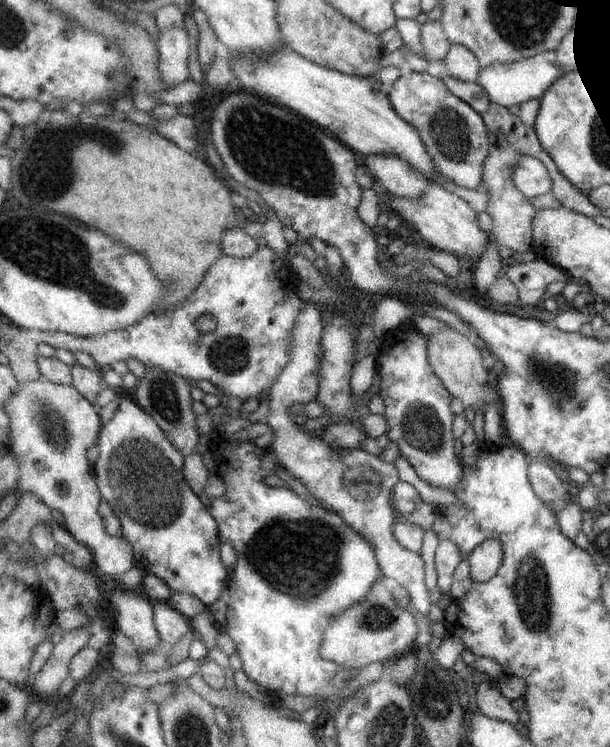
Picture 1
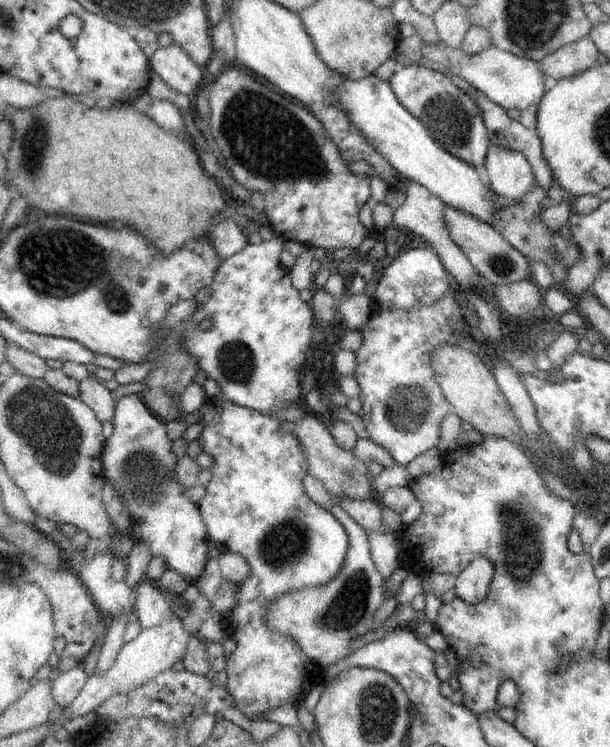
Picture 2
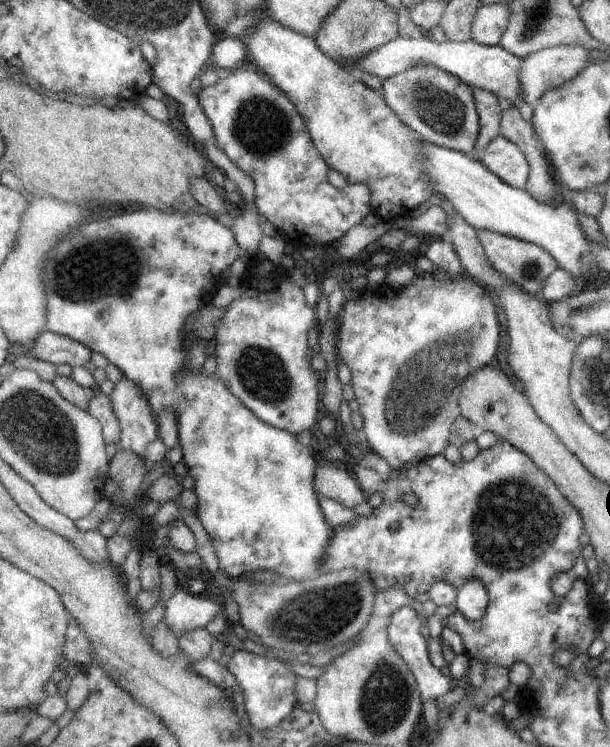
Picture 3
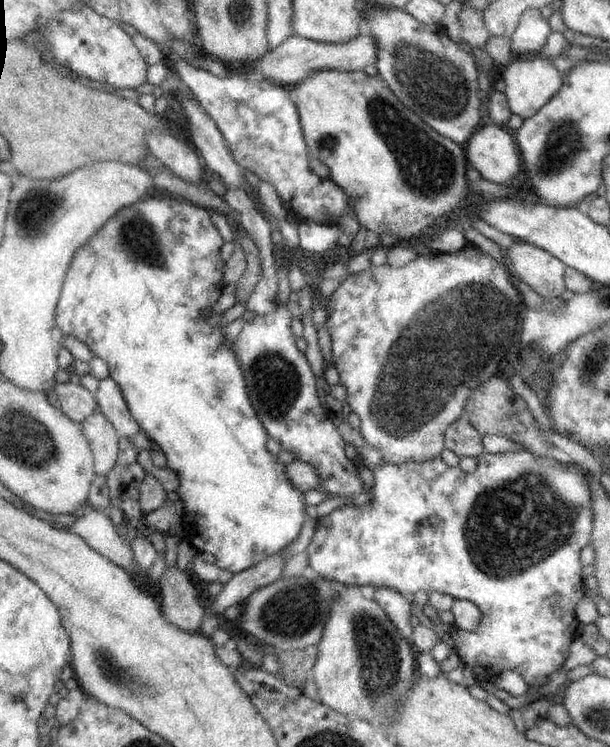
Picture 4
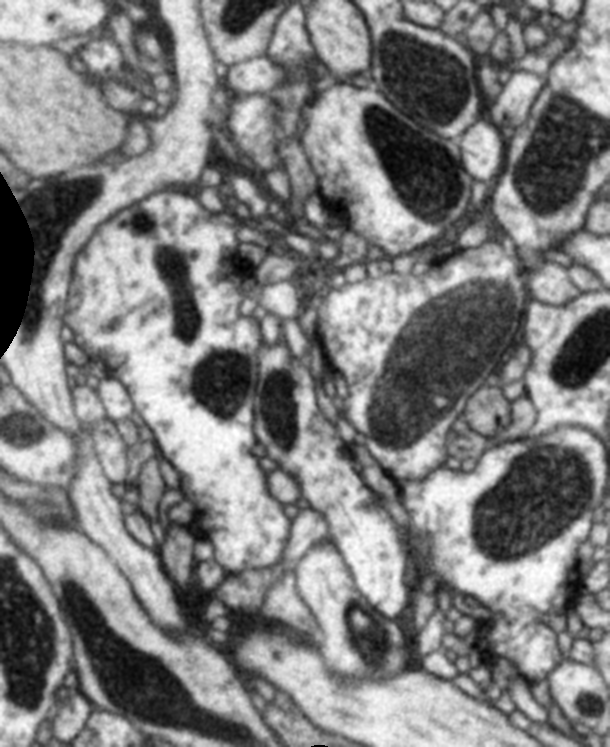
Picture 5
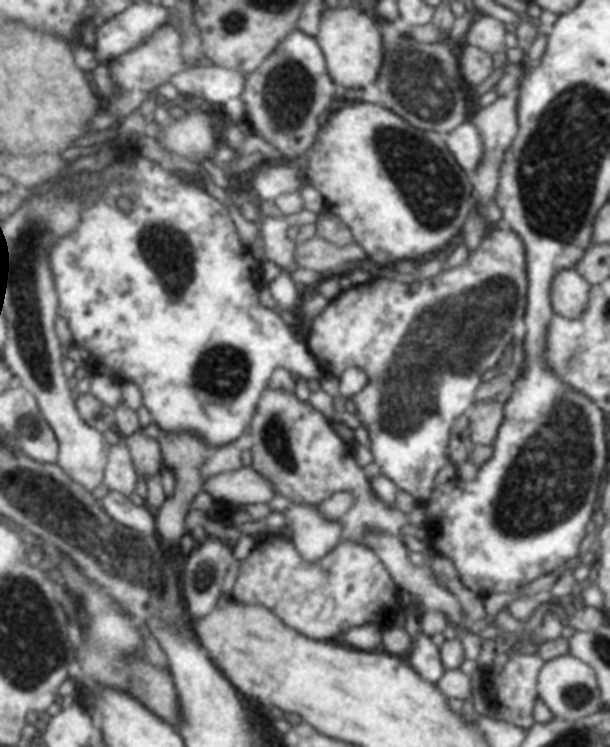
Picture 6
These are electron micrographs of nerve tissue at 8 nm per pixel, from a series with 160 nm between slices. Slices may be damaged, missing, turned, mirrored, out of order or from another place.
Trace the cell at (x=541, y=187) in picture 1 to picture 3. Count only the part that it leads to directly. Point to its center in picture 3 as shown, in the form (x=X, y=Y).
(x=509, y=163)

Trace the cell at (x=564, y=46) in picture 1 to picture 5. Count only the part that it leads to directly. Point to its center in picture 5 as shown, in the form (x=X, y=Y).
(x=512, y=109)

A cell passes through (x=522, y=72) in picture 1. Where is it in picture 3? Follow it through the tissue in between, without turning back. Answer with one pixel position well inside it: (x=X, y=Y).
(x=492, y=68)

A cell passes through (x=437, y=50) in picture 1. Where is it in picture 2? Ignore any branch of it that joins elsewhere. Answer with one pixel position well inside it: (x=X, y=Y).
(x=453, y=21)

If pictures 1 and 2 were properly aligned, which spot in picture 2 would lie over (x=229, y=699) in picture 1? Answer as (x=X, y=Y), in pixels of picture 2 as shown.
(x=218, y=698)

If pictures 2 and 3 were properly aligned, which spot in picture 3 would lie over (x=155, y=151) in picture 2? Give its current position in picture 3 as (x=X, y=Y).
(x=154, y=151)

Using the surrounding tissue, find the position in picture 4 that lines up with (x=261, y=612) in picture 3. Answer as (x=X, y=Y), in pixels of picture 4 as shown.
(x=260, y=607)

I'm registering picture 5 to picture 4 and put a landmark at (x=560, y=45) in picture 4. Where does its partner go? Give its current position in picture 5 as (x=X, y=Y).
(x=563, y=39)

